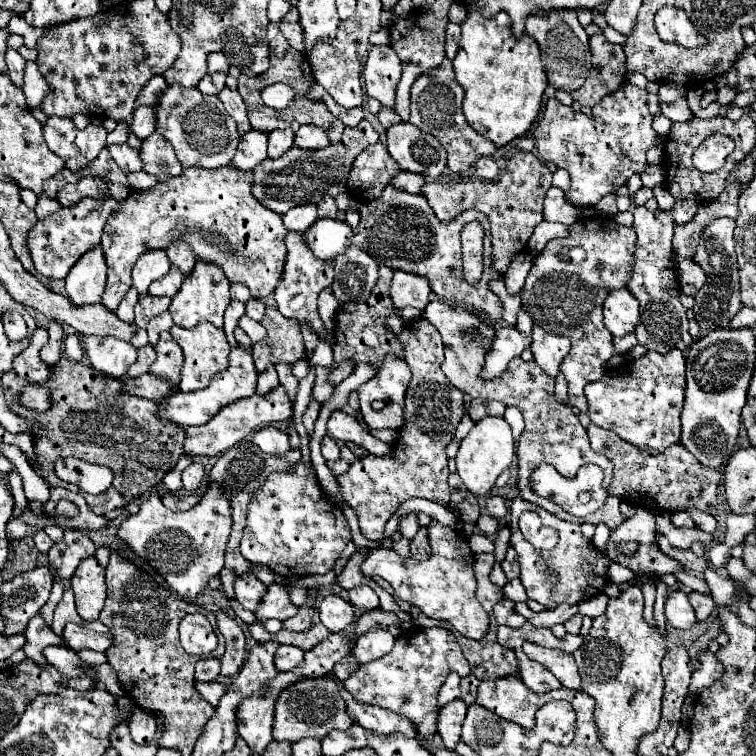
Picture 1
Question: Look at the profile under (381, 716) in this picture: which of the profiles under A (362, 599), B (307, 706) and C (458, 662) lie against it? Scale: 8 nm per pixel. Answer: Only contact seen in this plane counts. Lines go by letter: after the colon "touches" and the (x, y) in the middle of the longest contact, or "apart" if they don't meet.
A: apart
B: touches (345, 702)
C: touches (381, 707)

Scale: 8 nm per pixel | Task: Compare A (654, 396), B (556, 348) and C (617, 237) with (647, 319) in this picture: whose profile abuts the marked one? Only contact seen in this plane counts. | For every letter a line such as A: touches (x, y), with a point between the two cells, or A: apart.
A: touches (665, 353)
B: apart
C: touches (633, 256)

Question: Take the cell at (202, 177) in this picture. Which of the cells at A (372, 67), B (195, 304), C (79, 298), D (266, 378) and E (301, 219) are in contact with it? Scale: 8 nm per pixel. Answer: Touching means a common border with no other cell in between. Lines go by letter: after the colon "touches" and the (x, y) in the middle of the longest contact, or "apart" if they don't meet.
A: apart
B: touches (217, 265)
C: touches (106, 273)
D: apart
E: touches (284, 224)

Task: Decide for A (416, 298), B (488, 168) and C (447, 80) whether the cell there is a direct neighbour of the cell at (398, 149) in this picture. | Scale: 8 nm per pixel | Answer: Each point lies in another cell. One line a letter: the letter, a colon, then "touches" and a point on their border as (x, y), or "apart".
A: apart
B: apart
C: touches (434, 136)

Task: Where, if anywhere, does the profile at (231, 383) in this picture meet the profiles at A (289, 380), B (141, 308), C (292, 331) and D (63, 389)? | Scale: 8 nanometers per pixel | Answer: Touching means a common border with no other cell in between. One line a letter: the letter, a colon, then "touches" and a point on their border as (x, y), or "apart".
A: apart
B: apart
C: touches (253, 361)
D: touches (167, 418)

